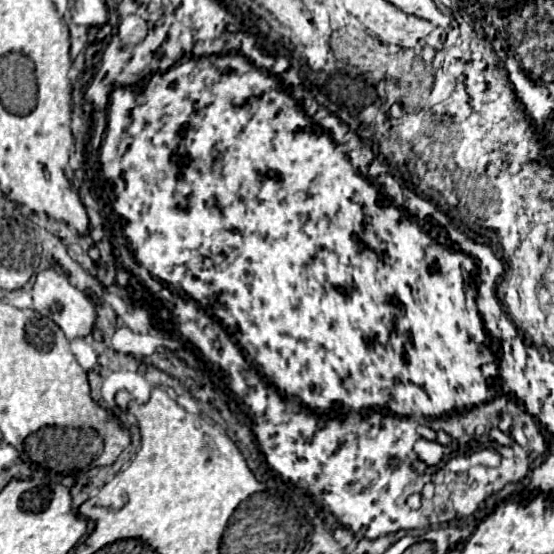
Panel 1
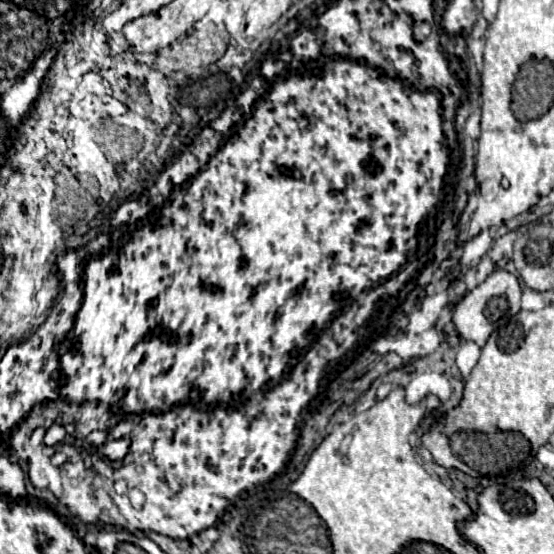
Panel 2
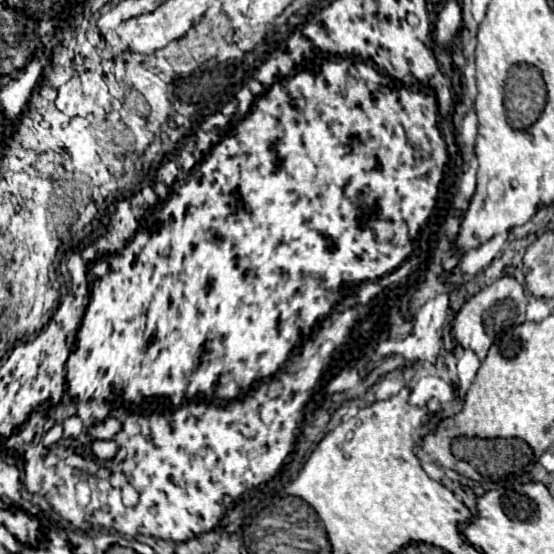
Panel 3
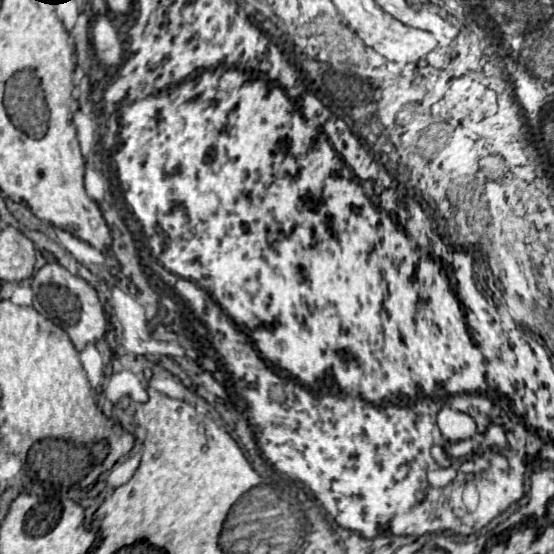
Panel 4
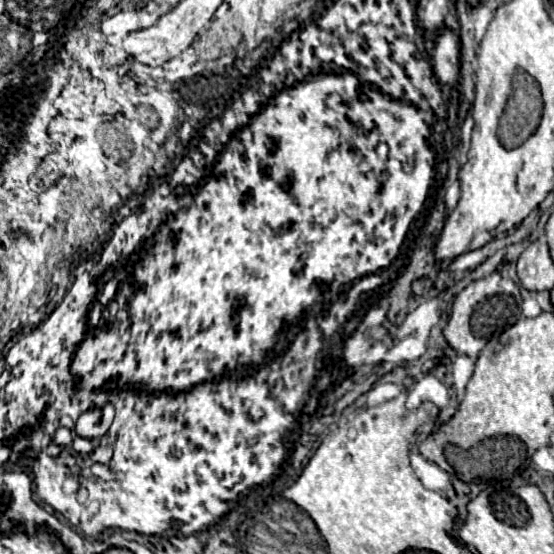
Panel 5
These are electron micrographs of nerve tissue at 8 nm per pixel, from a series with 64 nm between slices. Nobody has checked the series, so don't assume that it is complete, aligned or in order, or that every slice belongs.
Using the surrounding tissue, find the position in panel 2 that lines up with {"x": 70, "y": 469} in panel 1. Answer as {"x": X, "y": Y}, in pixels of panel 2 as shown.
{"x": 483, "y": 469}

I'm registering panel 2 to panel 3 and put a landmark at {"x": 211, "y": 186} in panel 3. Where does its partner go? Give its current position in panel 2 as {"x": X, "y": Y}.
{"x": 216, "y": 190}

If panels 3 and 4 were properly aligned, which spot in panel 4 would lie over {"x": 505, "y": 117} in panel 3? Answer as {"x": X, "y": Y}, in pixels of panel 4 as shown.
{"x": 43, "y": 115}

